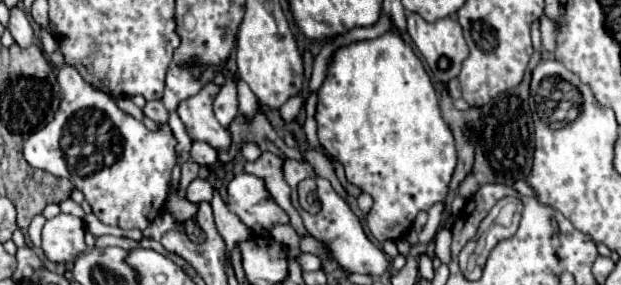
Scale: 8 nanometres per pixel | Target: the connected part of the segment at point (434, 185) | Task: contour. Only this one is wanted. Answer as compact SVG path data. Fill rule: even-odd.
M389 31L377 39L341 47L333 55L327 79L317 95L319 103L315 117L321 145L345 167L347 181L369 193L375 201L367 215L371 235L379 243L405 239L413 229L413 221L419 211L427 211L433 203L445 201L457 163L451 131L441 117L439 99L423 63L399 33Z

